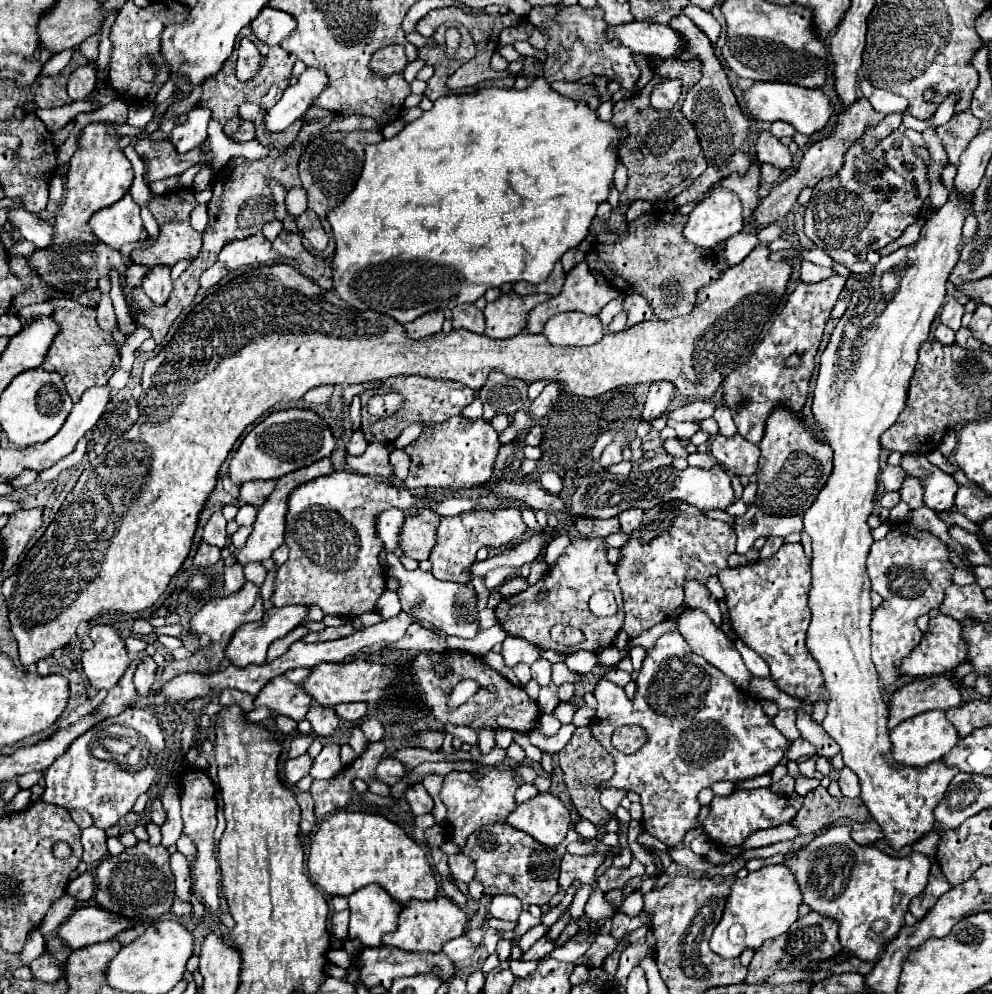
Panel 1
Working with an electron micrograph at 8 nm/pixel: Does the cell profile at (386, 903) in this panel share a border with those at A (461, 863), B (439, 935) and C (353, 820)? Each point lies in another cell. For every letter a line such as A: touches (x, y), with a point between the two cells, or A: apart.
A: apart
B: touches (396, 927)
C: touches (382, 888)

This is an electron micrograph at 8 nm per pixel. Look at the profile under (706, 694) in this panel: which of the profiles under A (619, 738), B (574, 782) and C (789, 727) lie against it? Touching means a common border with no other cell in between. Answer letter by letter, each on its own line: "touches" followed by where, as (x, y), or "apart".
A: touches (635, 750)
B: touches (609, 755)
C: touches (780, 731)

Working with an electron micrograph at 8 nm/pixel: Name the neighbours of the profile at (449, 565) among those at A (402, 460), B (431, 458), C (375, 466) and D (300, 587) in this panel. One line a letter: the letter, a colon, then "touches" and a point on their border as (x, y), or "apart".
A: apart
B: apart
C: apart
D: touches (459, 512)

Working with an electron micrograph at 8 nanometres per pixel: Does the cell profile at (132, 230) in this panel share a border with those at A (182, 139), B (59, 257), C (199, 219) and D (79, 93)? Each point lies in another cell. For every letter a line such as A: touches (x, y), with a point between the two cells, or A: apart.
A: apart
B: touches (92, 230)
C: apart
D: apart

